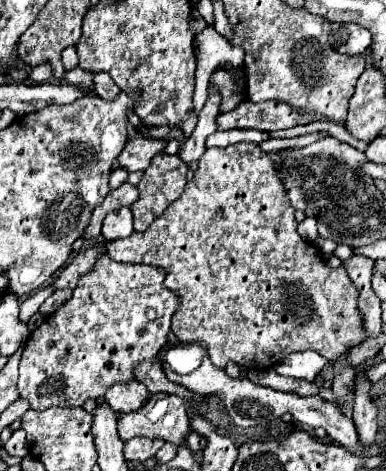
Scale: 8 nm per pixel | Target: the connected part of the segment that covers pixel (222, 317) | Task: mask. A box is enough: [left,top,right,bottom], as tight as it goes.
[107,143,363,369]

